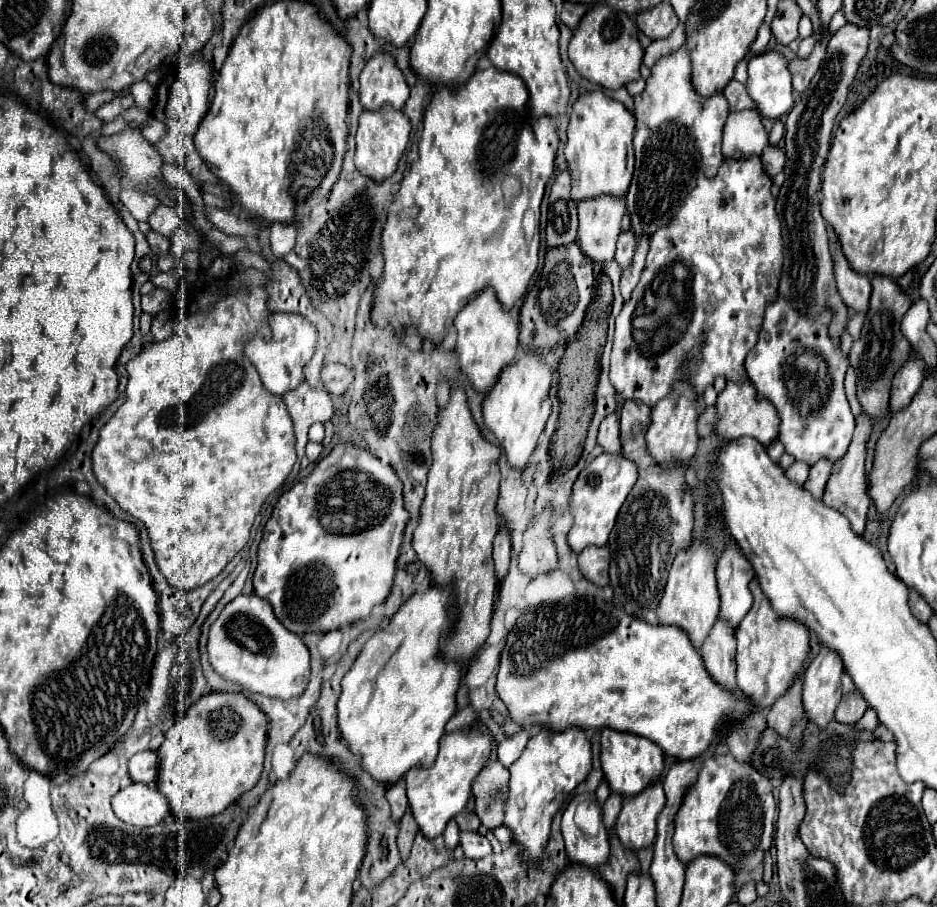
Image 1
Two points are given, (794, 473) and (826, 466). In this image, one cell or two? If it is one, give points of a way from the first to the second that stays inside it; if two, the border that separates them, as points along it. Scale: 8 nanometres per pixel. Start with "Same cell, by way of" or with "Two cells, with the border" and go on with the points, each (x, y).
Two cells, with the border (803, 486), (803, 483), (807, 481), (810, 466)

